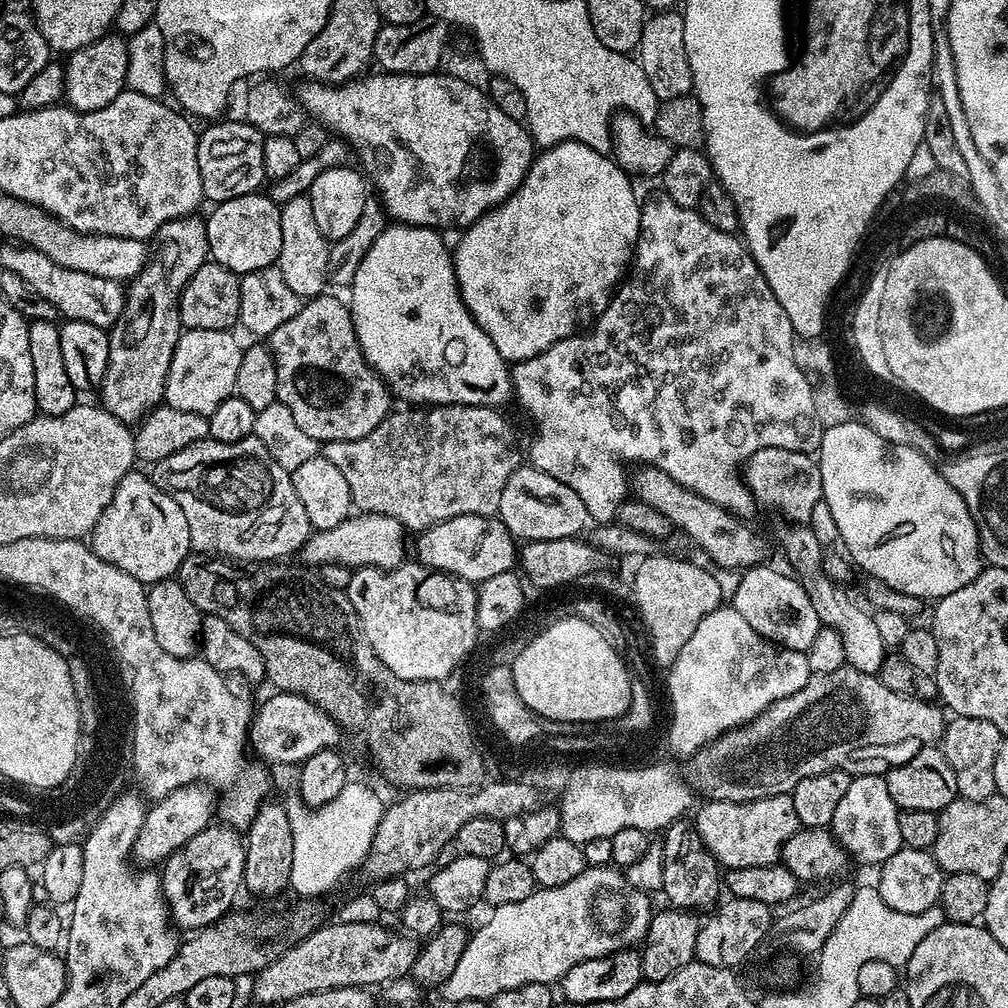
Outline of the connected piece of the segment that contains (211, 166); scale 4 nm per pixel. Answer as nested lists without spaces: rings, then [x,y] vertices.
[[[244,118],[224,119],[209,123],[212,125],[198,136],[198,170],[202,178],[202,190],[212,202],[229,200],[235,196],[250,196],[259,193],[266,184],[265,135]]]

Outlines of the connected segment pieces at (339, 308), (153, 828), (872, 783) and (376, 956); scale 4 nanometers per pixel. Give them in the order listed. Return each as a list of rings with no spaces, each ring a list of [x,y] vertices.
[[[328,295],[309,299],[294,318],[282,322],[267,337],[278,370],[276,398],[290,409],[310,438],[321,442],[357,440],[370,434],[393,411],[393,397],[360,348],[351,307]]]
[[[190,784],[185,788],[179,788],[171,792],[169,796],[155,801],[147,809],[144,825],[132,847],[131,855],[135,859],[137,856],[144,863],[141,865],[159,865],[186,842],[190,842],[190,838],[194,838],[194,834],[198,834],[203,828],[209,827],[213,821],[211,820],[212,816],[214,818],[214,796],[205,785]]]
[[[852,776],[850,790],[842,802],[838,802],[838,810],[834,810],[834,818],[830,831],[840,843],[849,857],[853,856],[860,864],[879,866],[889,860],[902,846],[902,834],[898,830],[898,814],[894,798],[890,798],[890,790],[886,786],[884,776]]]
[[[331,922],[325,923],[323,926],[316,929],[316,931],[310,933],[305,940],[297,941],[293,943],[292,948],[288,948],[285,950],[281,956],[277,955],[274,959],[272,959],[269,964],[267,964],[264,968],[261,968],[259,972],[255,973],[254,981],[256,980],[256,985],[253,986],[252,992],[256,995],[256,1000],[260,1004],[276,1004],[276,1006],[282,1006],[286,1002],[290,1002],[294,998],[298,998],[302,994],[314,994],[315,992],[321,992],[322,990],[330,990],[331,988],[365,988],[367,986],[373,986],[372,984],[378,984],[382,980],[383,982],[388,982],[393,979],[397,974],[404,974],[404,972],[413,967],[416,962],[416,957],[418,955],[418,948],[412,945],[414,943],[413,937],[408,934],[401,934],[399,936],[396,932],[391,932],[388,928],[383,928],[383,923],[370,923],[366,922],[338,922],[338,924],[331,924]]]

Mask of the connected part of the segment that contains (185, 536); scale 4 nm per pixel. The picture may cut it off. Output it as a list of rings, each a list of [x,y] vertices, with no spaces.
[[[133,470],[124,476],[114,490],[102,518],[98,518],[90,533],[90,547],[98,554],[98,558],[118,566],[118,570],[126,570],[126,574],[145,586],[156,584],[159,580],[173,579],[179,573],[182,562],[193,551],[190,526],[186,526],[186,514],[182,514],[172,495],[153,480],[147,480],[139,470]]]

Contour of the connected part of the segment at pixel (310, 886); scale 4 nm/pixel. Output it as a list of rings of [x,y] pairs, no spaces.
[[[349,782],[333,800],[326,802],[321,808],[309,808],[303,803],[288,804],[287,812],[290,826],[293,828],[294,860],[293,870],[290,872],[291,891],[301,892],[304,898],[320,898],[323,892],[336,888],[340,879],[347,874],[351,868],[359,869],[364,859],[368,857],[370,846],[374,842],[374,834],[384,817],[386,807],[385,801],[380,801],[380,796],[372,788],[364,784]]]

